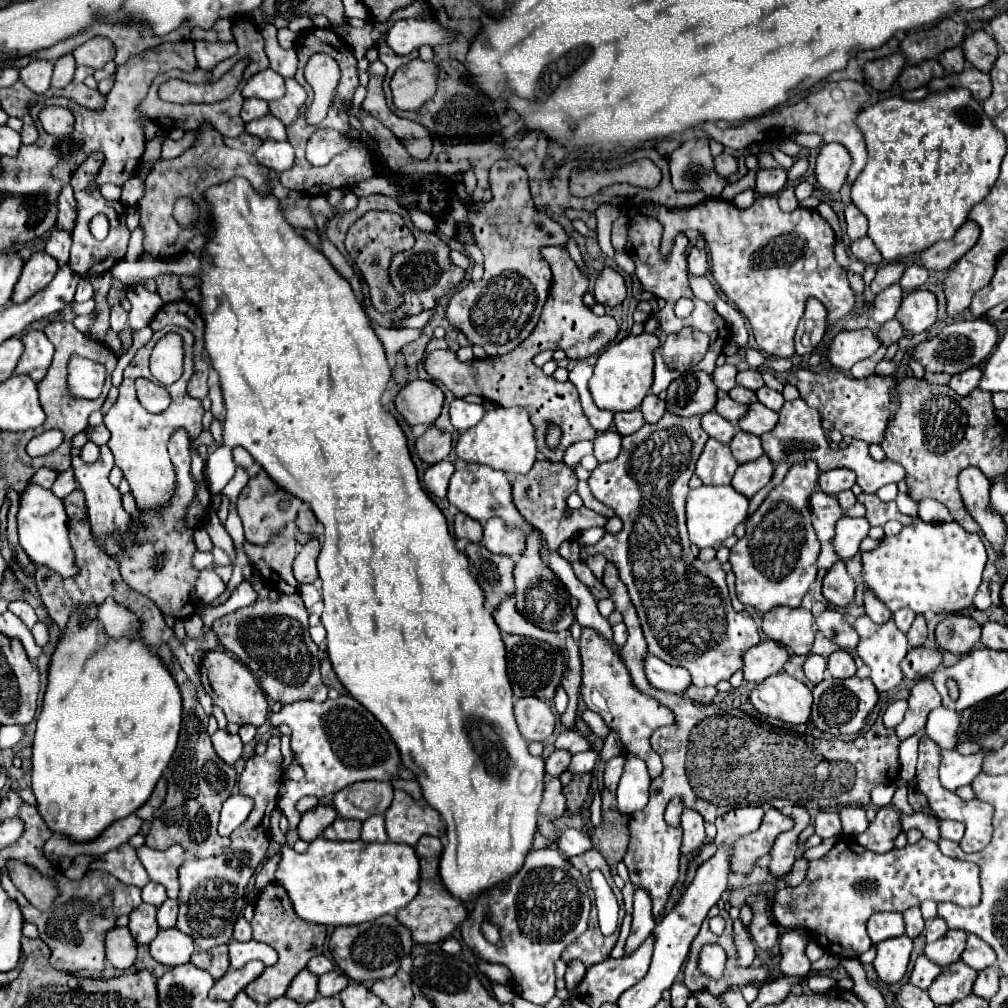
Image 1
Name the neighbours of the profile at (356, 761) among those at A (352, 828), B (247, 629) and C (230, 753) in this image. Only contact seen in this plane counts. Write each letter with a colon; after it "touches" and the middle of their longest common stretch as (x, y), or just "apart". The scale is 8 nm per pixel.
A: apart
B: touches (306, 699)
C: apart

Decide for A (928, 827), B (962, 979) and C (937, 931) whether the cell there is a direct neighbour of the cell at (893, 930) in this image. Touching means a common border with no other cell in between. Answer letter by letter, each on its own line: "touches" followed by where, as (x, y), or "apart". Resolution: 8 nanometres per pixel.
A: apart
B: apart
C: apart

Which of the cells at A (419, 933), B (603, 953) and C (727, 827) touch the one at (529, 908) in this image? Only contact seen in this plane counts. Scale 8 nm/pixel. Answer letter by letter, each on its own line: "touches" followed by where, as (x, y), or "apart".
A: touches (463, 921)
B: touches (575, 939)
C: apart

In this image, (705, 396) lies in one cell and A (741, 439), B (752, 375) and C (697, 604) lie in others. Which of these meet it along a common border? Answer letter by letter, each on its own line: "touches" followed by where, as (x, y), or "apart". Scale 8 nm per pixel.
A: apart
B: apart
C: touches (682, 416)

